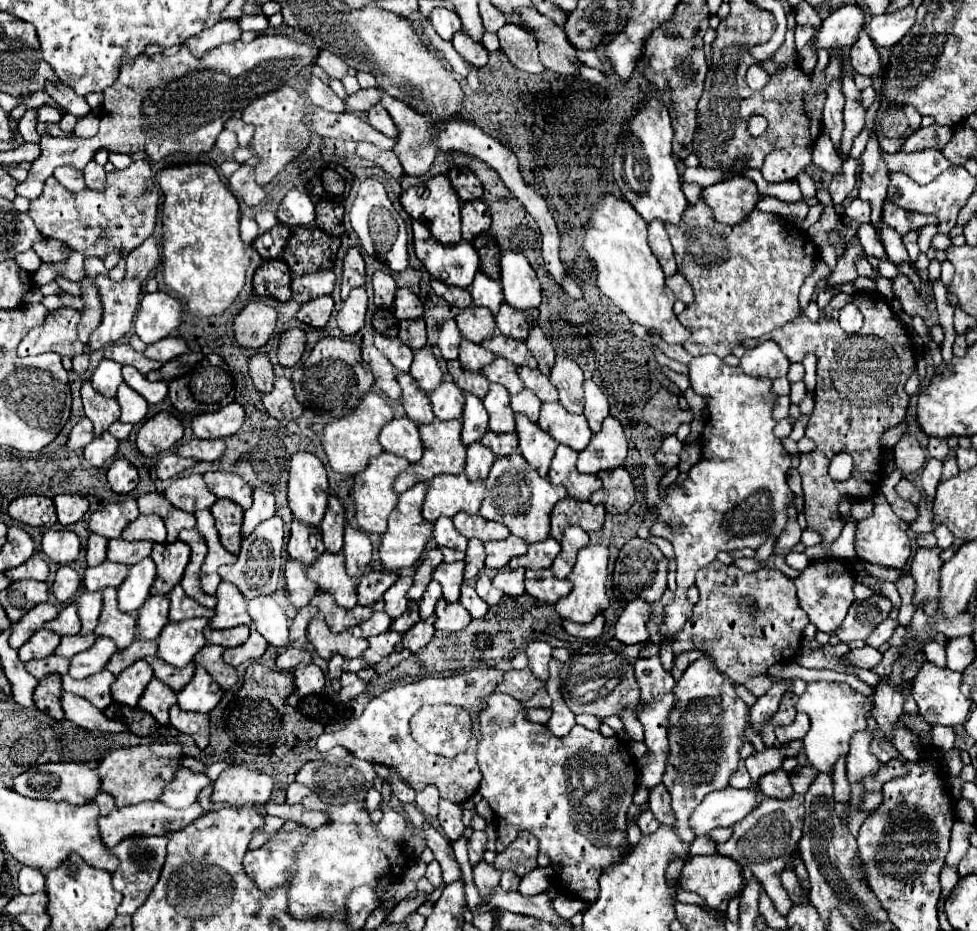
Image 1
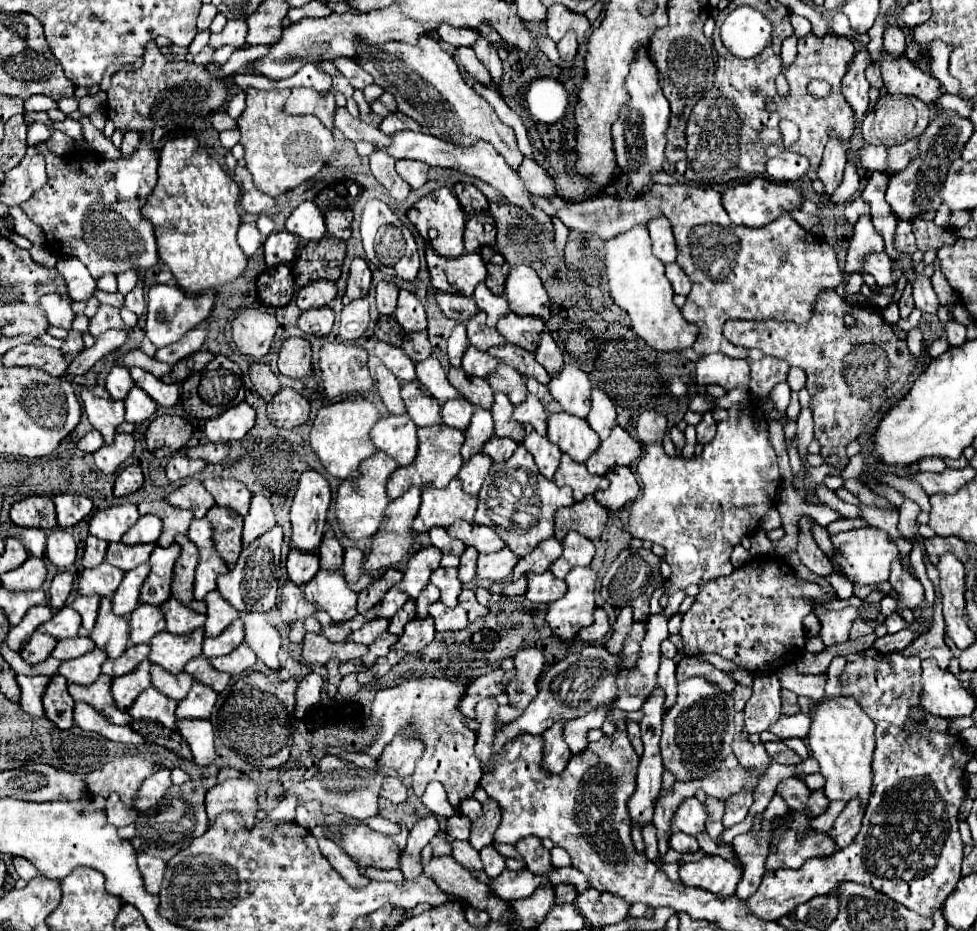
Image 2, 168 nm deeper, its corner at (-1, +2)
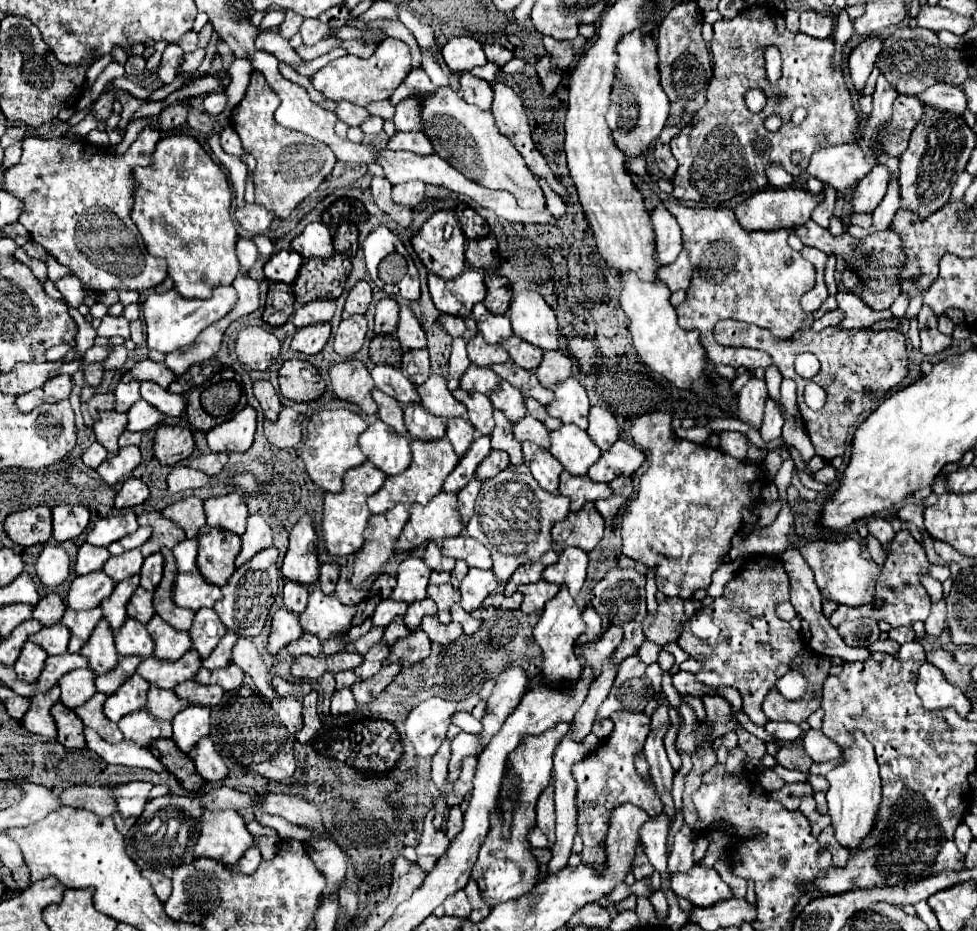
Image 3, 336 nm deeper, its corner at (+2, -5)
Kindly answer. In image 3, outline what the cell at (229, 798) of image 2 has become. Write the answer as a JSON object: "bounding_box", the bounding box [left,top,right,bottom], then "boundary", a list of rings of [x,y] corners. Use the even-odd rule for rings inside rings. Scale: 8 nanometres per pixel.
{"bounding_box":[195,809,253,865],"boundary":[[[203,809],[201,835],[195,845],[197,857],[213,857],[235,865],[253,845],[243,817],[233,809]]]}

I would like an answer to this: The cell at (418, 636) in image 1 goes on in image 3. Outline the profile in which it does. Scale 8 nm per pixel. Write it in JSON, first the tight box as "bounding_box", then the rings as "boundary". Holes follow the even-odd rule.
{"bounding_box":[391,629,431,665],"boundary":[[[415,629],[411,631],[411,635],[399,639],[391,647],[391,659],[399,665],[413,665],[425,659],[429,655],[429,649],[431,649],[431,641],[427,633],[423,633],[423,629]]]}

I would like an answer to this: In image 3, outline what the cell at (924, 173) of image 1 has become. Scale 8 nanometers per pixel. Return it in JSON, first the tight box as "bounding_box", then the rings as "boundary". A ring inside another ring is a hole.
{"bounding_box":[807,143,877,193],"boundary":[[[843,143],[819,149],[811,155],[807,173],[823,183],[829,183],[839,193],[857,185],[877,161],[863,153],[855,143]]]}

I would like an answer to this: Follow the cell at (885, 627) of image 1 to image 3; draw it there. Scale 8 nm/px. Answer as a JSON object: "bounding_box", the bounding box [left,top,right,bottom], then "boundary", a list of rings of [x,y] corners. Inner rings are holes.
{"bounding_box":[889,627,915,645],"boundary":[[[895,627],[895,629],[891,629],[891,631],[889,631],[889,639],[897,641],[897,643],[901,645],[901,643],[913,641],[913,639],[915,639],[915,633],[913,633],[913,629],[911,629],[911,627]]]}

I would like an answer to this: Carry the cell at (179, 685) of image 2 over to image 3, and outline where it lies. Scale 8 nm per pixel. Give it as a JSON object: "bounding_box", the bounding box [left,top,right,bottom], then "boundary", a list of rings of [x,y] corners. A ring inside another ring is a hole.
{"bounding_box":[147,685,189,721],"boundary":[[[157,685],[149,687],[149,695],[147,695],[147,709],[149,713],[153,713],[159,719],[167,719],[171,721],[179,711],[183,711],[189,703],[175,697],[175,693],[171,689],[159,689]]]}

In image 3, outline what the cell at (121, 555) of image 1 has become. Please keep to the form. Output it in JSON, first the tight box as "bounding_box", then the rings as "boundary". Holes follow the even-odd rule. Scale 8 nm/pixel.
{"bounding_box":[103,549,143,581],"boundary":[[[131,549],[119,557],[109,557],[107,563],[103,565],[103,571],[113,579],[113,581],[123,581],[131,575],[137,575],[143,565],[143,555],[139,549]]]}

